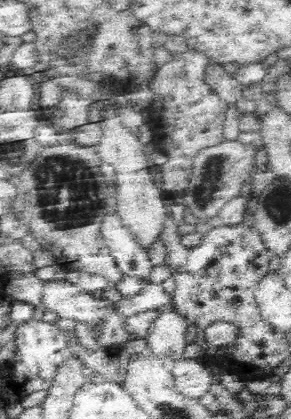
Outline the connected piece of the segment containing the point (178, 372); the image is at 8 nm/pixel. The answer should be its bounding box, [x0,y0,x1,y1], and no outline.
[171,358,214,400]

